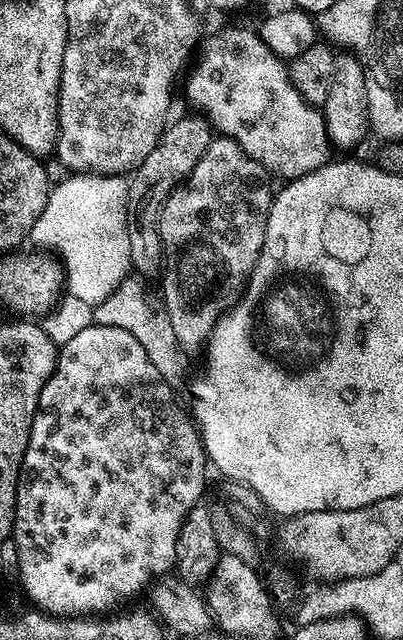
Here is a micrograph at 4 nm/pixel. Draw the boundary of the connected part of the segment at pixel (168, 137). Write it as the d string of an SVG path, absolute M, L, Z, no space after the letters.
M193 112L187 118L178 118L169 123L158 138L156 148L144 156L144 160L129 175L126 188L126 223L130 264L141 275L157 275L162 269L162 245L160 244L160 212L168 196L176 187L183 185L186 177L196 168L200 156L208 152L208 144L216 136L209 117Z

